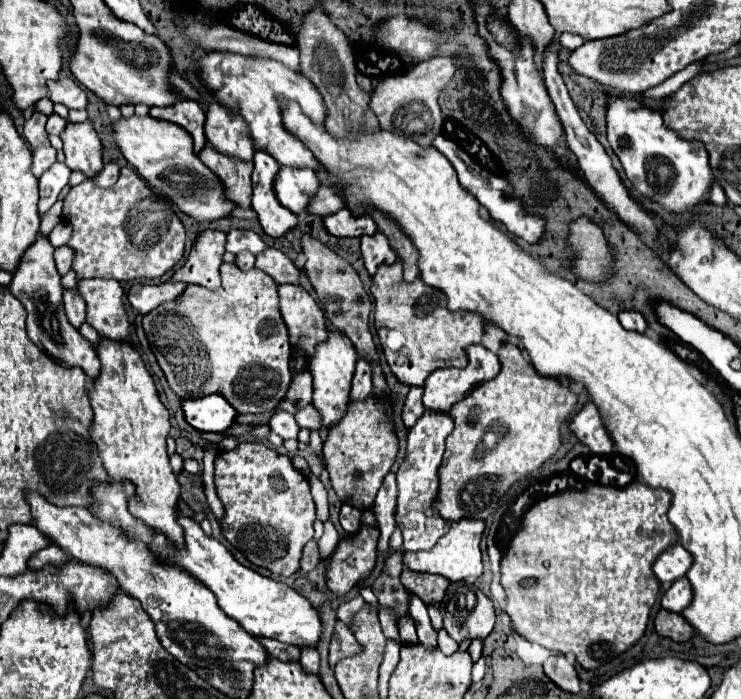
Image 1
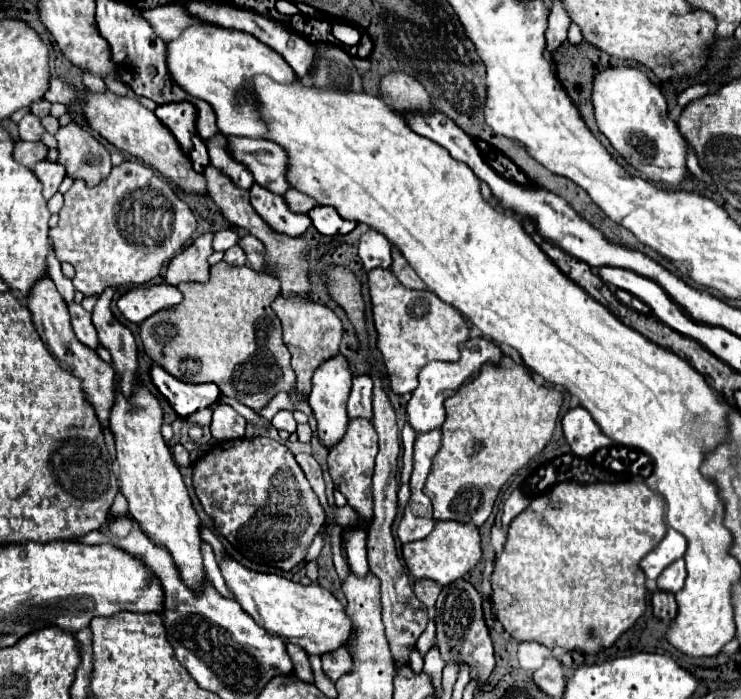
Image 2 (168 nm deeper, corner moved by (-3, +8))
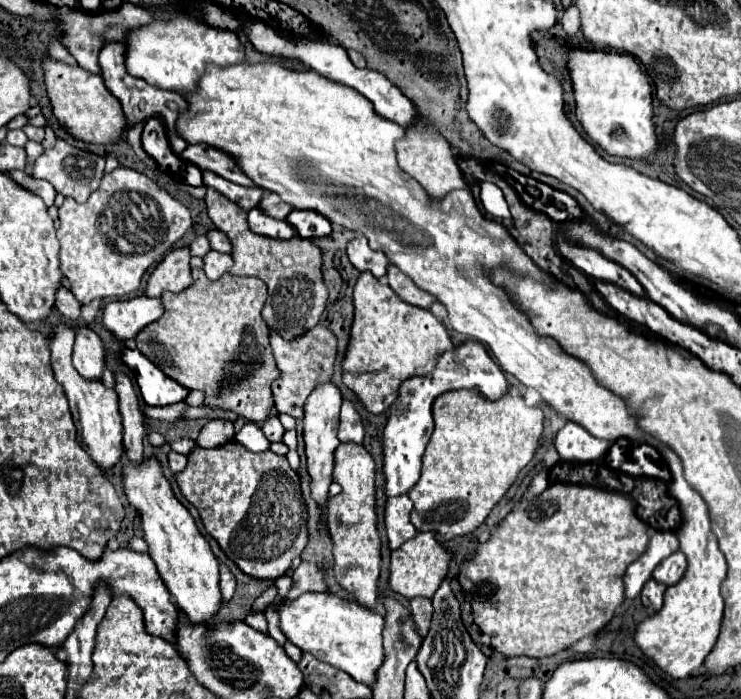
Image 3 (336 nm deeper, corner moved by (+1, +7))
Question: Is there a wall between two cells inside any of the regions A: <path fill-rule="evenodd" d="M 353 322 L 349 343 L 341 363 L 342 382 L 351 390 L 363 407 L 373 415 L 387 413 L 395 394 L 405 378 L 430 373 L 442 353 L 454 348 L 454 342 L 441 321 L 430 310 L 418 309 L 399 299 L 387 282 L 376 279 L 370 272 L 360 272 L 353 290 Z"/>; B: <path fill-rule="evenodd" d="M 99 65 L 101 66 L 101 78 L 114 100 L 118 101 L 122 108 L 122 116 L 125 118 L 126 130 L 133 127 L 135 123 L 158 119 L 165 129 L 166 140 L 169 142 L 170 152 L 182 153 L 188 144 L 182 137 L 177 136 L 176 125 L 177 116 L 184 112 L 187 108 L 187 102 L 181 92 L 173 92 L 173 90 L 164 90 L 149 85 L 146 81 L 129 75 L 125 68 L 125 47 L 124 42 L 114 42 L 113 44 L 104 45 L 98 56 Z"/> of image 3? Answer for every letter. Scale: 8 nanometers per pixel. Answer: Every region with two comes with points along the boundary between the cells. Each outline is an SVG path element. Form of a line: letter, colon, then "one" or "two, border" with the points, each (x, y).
A: one
B: one

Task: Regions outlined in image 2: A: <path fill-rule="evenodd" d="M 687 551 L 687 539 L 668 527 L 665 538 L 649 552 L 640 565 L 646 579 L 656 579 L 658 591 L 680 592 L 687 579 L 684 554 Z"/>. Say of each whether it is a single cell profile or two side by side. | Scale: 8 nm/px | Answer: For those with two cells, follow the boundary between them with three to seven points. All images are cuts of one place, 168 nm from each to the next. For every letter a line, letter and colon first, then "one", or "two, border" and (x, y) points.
A: two, border (683, 559), (679, 558), (673, 561), (655, 578)

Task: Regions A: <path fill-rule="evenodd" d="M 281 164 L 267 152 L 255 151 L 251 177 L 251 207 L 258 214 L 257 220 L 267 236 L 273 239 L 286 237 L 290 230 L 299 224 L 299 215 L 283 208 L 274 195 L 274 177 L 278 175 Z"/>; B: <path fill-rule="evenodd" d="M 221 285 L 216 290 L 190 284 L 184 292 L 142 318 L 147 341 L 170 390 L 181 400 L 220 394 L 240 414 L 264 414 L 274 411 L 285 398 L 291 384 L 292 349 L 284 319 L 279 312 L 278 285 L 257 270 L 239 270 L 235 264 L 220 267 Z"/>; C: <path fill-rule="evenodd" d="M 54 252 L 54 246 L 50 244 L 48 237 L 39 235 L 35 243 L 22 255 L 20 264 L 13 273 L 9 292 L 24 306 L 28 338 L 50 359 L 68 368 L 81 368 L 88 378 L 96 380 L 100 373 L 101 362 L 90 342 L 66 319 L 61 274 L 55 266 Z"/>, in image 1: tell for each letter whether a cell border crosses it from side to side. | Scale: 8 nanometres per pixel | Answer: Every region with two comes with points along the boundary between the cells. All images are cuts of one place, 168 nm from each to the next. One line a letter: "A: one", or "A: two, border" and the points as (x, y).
A: one
B: one
C: one

